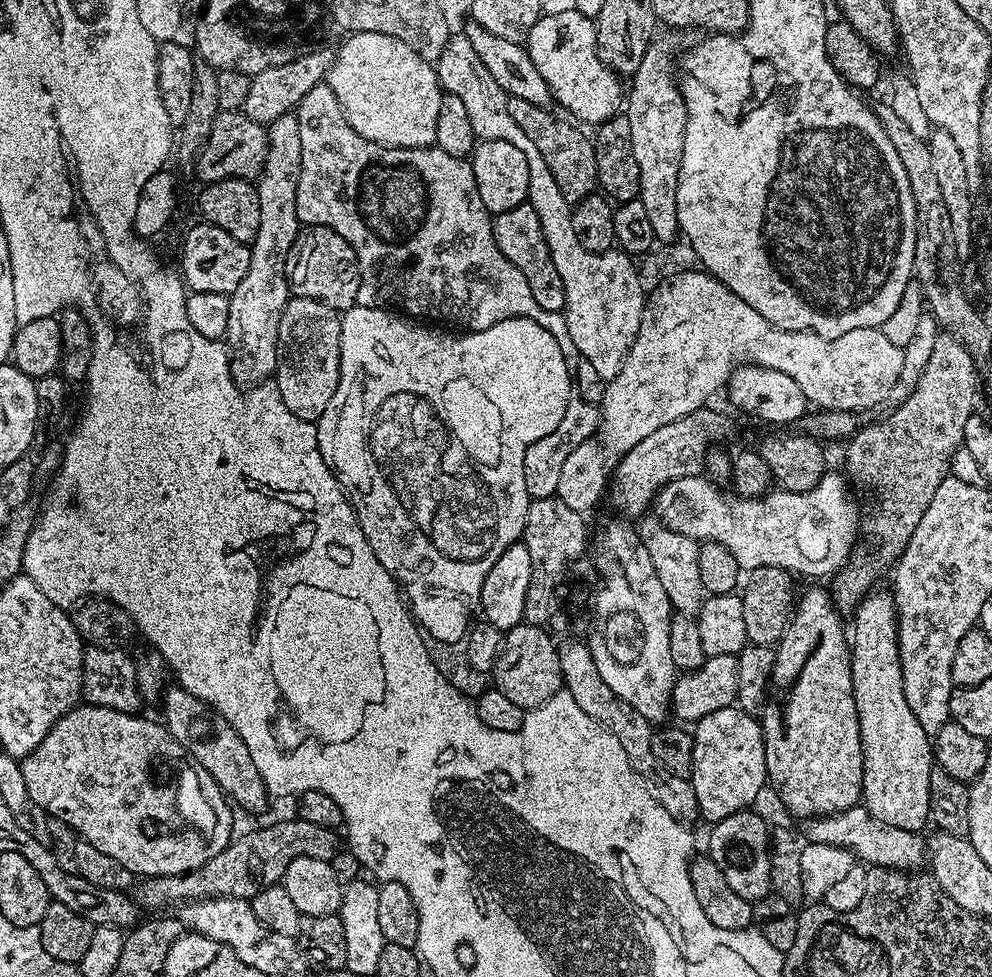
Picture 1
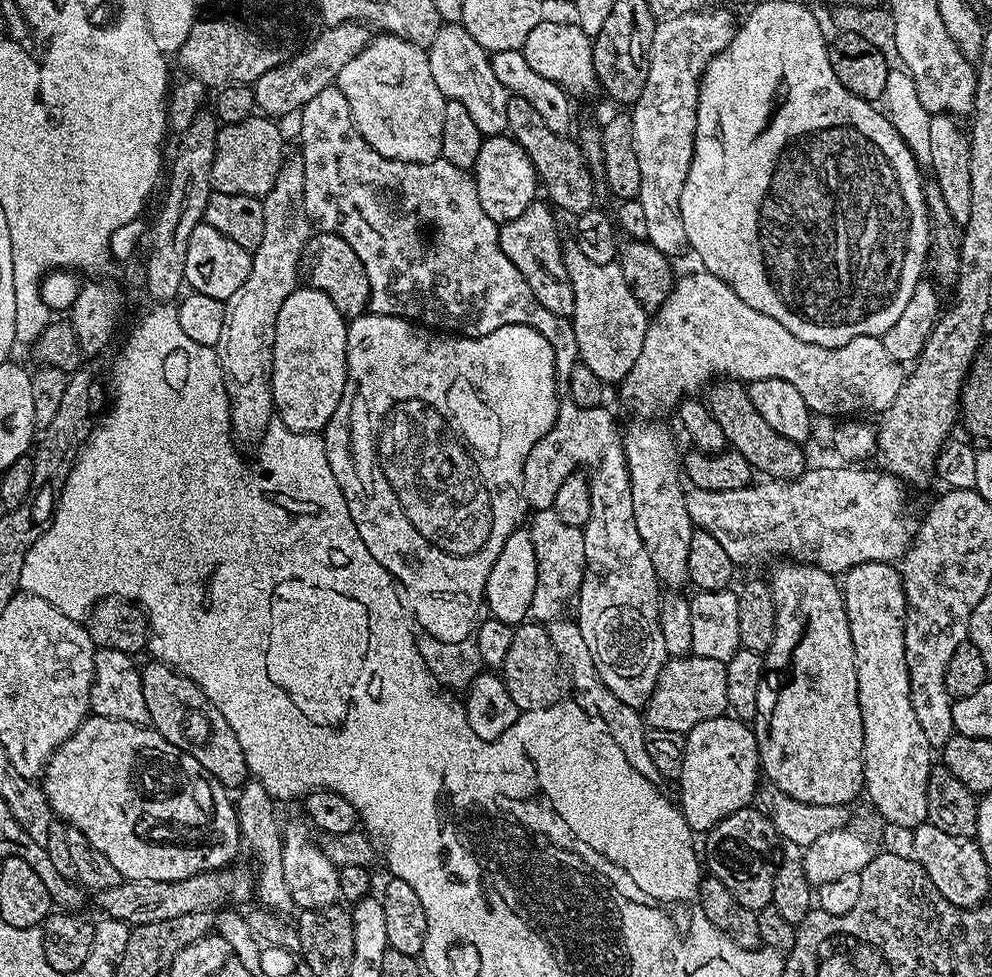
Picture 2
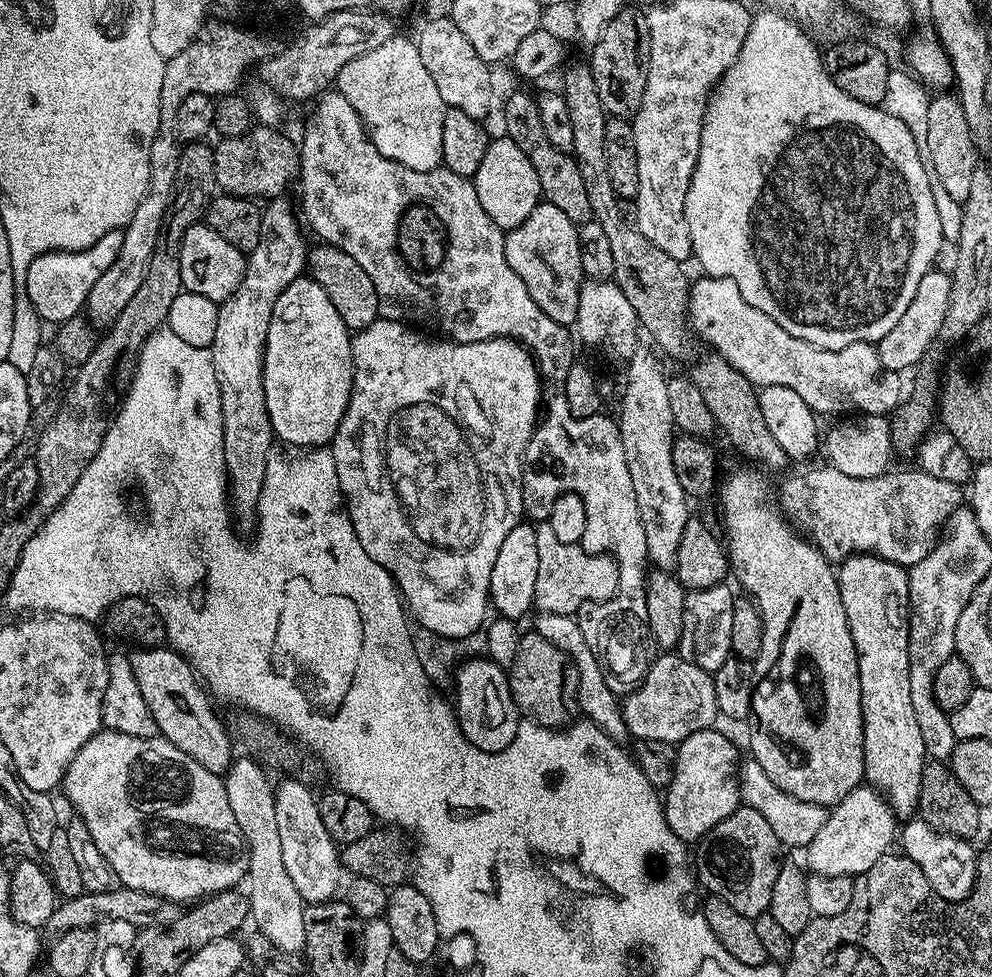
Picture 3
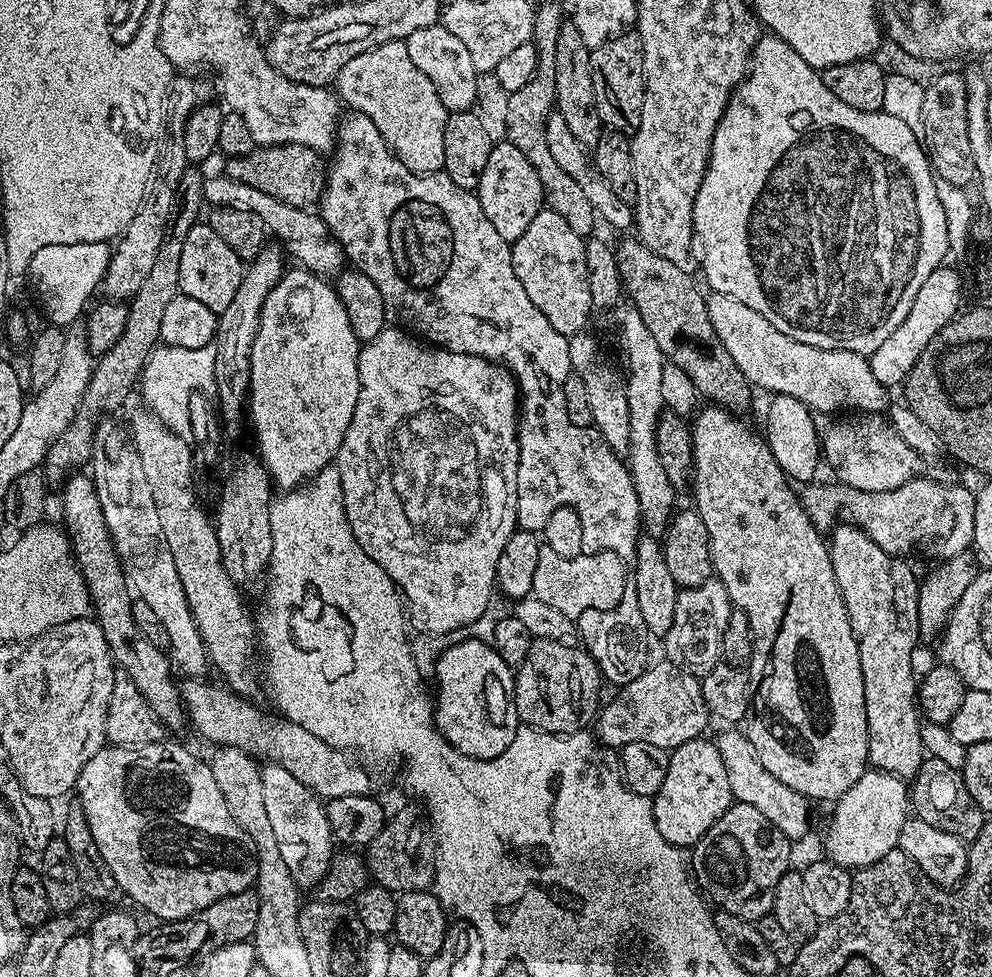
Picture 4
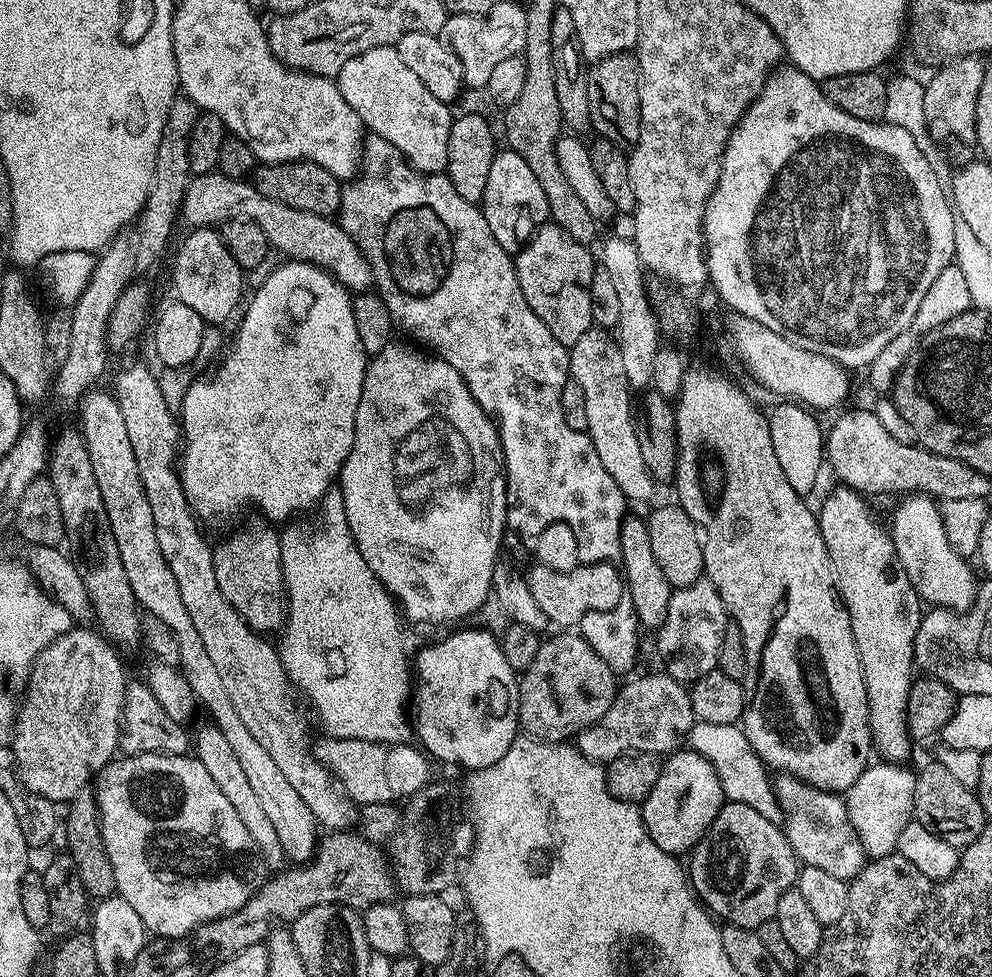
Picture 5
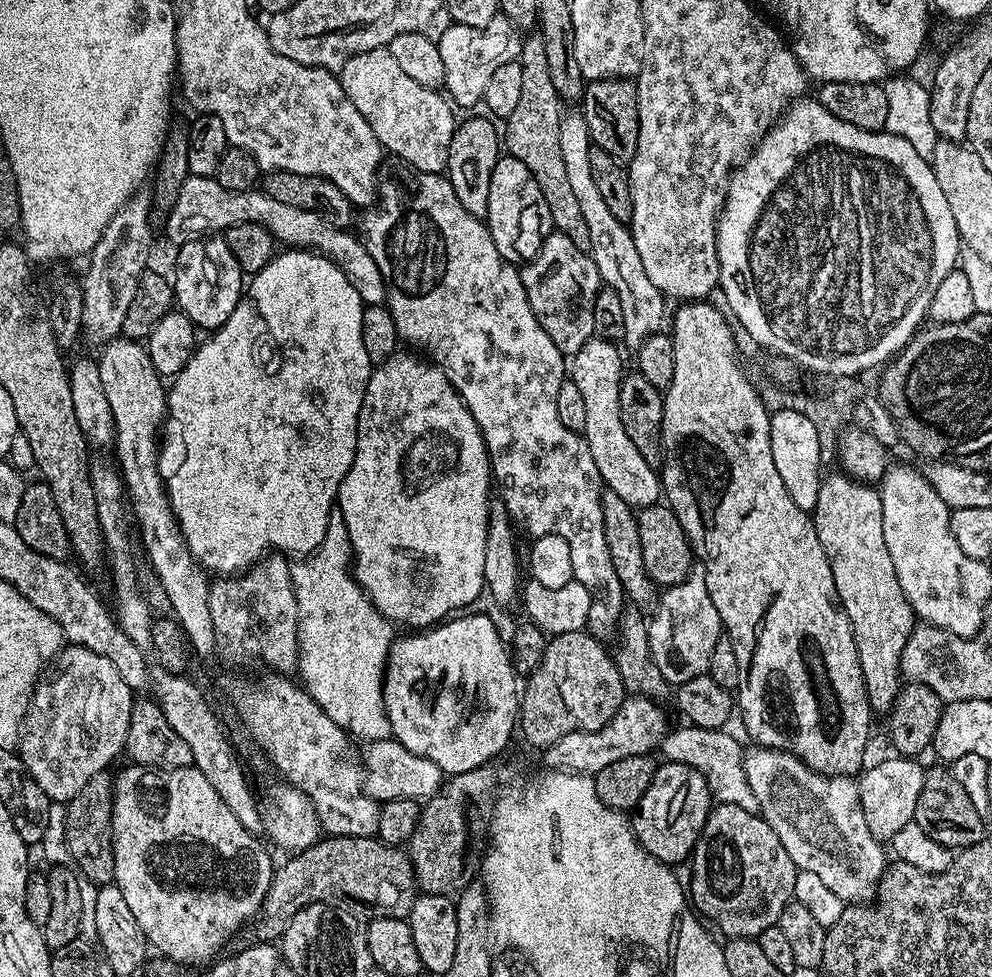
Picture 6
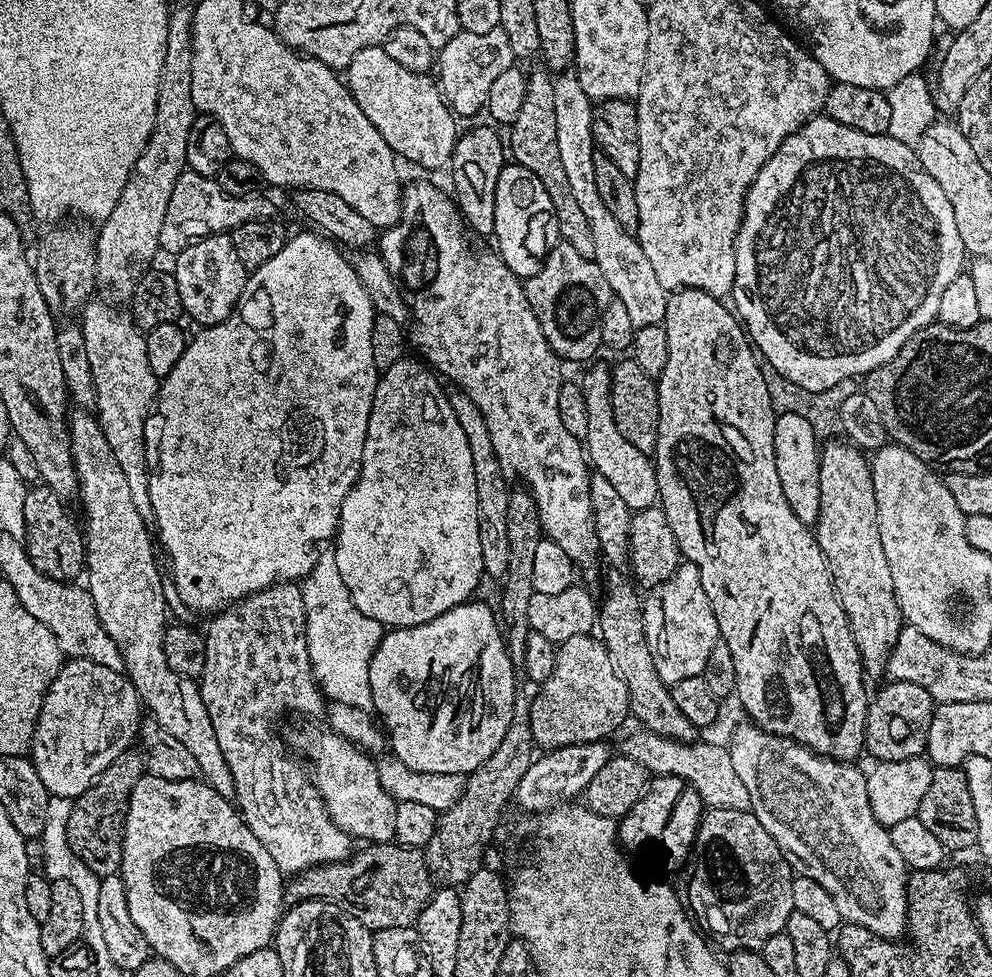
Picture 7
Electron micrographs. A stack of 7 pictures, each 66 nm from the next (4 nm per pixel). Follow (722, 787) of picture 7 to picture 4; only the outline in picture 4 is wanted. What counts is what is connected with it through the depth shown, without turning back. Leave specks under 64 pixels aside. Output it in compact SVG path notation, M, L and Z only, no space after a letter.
M724 730L720 737L715 737L714 743L722 754L722 760L726 762L726 774L730 774L730 790L733 801L754 806L782 834L786 834L788 839L799 842L808 832L808 808L809 801L805 800L802 794L790 790L790 786L782 786L762 762L758 762L758 750L754 750L754 742L750 742L747 735L740 730Z

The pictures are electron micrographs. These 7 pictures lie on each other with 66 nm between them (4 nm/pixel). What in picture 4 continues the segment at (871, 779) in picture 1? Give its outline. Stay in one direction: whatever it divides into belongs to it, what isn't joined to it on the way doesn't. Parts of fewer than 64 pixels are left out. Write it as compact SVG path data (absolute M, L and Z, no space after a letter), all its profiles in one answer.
M851 522L835 525L830 536L830 551L834 578L846 602L850 626L856 635L858 654L862 662L868 719L868 763L873 769L888 772L892 776L911 778L926 759L920 733L922 717L918 711L918 680L917 677L912 677L912 651L916 648L916 640L921 639L918 626L918 576L912 573L907 559L891 556L886 550L882 550L882 546L878 546L878 542L874 542L874 538L870 538Z

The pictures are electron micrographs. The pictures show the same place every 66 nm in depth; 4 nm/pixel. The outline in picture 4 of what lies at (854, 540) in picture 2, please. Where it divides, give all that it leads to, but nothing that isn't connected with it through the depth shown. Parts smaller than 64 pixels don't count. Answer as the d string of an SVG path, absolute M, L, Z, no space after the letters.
M917 478L894 490L867 492L846 488L839 482L812 482L802 492L802 503L810 522L822 534L827 533L841 519L843 510L849 521L861 528L882 550L891 556L903 557L904 552L919 544L935 552L938 558L961 556L972 548L974 538L974 510L976 492L960 484L939 484L936 480Z

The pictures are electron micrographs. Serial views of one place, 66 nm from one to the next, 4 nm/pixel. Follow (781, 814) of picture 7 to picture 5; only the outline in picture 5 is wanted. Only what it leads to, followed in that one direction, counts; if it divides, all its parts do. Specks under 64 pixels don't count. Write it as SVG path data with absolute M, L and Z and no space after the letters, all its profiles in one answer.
M787 774L775 777L774 791L780 803L784 833L801 865L818 866L818 870L826 870L826 874L834 874L834 878L845 882L859 875L866 863L866 853L848 817L843 795L815 788Z

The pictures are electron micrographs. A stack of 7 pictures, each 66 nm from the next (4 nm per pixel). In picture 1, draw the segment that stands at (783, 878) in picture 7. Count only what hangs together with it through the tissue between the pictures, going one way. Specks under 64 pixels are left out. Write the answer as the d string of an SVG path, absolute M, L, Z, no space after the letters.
M745 810L715 821L711 828L706 855L714 861L718 870L722 870L722 878L726 878L730 890L750 902L769 895L772 892L770 825L756 810Z

